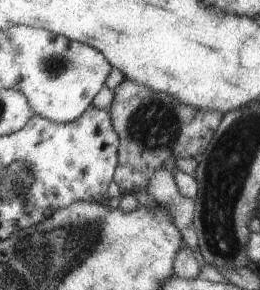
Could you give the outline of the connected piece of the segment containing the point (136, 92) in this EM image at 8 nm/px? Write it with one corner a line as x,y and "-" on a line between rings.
125,79
114,90
114,101
109,107
110,119
112,119
112,127
116,131
116,135
120,137
120,147
118,147
118,161
115,167
113,180
118,184
120,189
126,192
142,191
148,187
148,182
152,179
152,175
164,167
164,162
172,156
188,158
188,145
192,141
192,133
194,133
194,155
204,151
210,139
216,131
216,127
220,125
224,114
218,110
202,110
192,105
184,105
178,99
174,99
168,93
154,91
145,85
140,85
133,80

